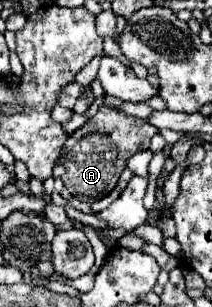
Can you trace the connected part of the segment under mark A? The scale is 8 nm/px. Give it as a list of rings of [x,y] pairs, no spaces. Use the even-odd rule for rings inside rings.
[[[101,106],[101,110],[85,126],[67,136],[65,148],[61,150],[61,156],[53,168],[53,176],[61,178],[73,196],[93,204],[115,188],[121,172],[127,166],[127,158],[131,158],[135,152],[147,150],[155,134],[157,128],[145,118],[129,116],[111,106]]]

